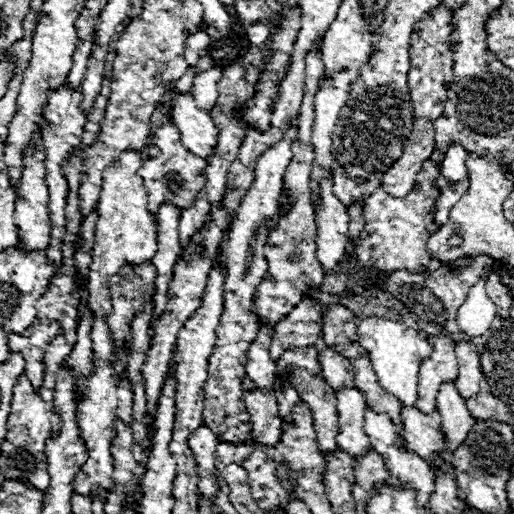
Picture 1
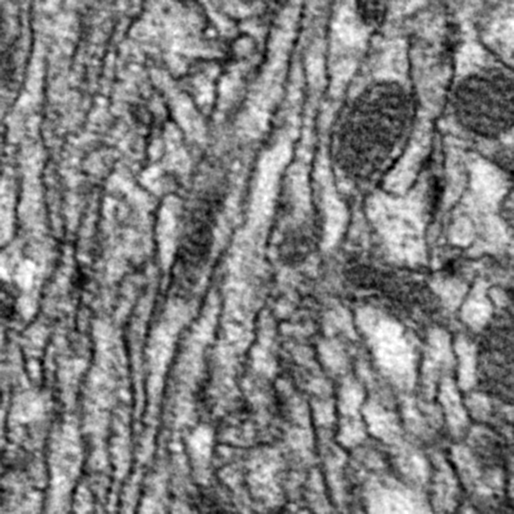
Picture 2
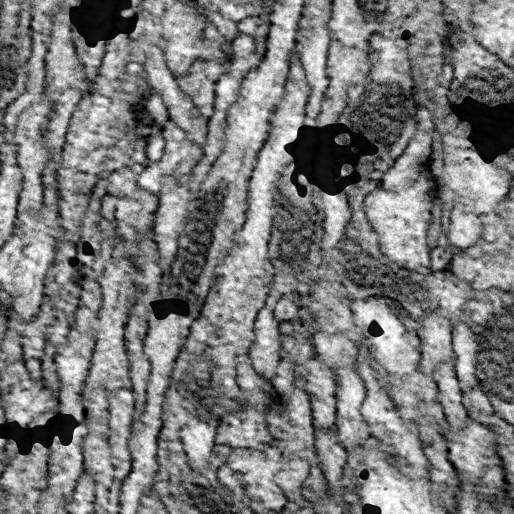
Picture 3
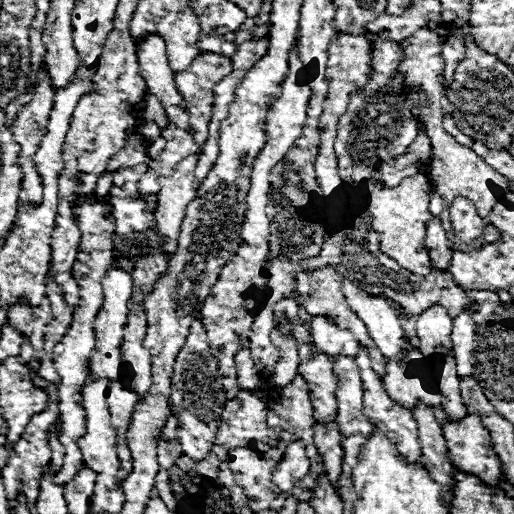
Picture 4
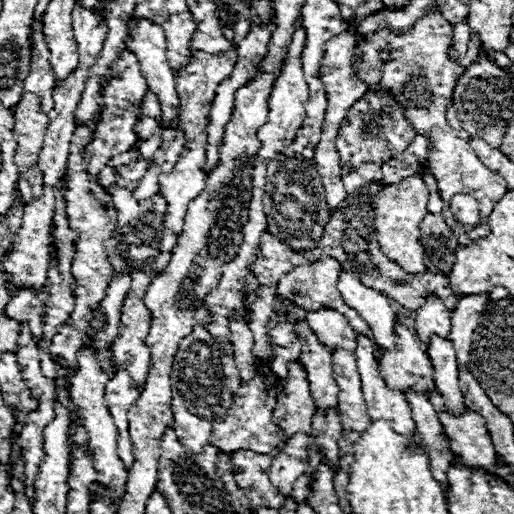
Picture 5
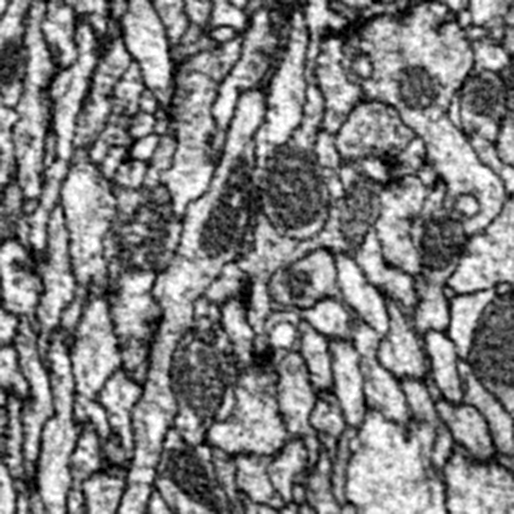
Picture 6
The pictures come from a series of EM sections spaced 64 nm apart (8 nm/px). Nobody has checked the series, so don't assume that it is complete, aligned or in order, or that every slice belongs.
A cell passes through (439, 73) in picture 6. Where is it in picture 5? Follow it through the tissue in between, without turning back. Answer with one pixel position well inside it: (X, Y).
(420, 75)

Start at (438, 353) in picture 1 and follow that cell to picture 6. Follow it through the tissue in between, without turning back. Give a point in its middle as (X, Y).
(439, 239)

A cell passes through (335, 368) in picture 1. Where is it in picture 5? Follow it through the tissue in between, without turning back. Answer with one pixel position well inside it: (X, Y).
(332, 328)

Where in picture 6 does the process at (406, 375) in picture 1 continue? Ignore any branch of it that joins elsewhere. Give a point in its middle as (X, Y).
(369, 303)

